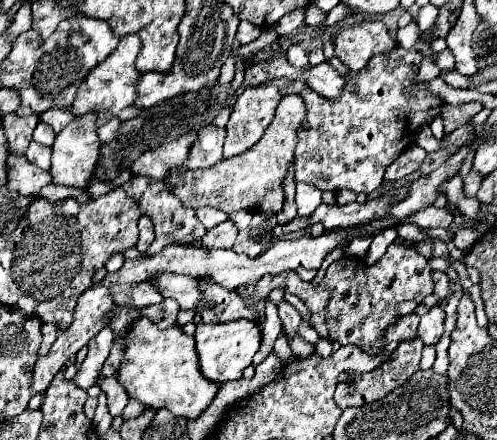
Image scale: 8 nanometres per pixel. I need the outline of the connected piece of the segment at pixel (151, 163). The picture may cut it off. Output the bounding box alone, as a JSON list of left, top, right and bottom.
[131,131,197,181]

